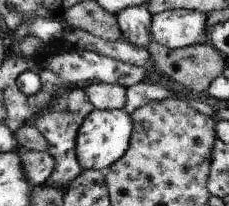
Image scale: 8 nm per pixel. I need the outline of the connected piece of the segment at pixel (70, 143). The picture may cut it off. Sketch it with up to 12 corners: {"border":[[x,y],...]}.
{"border":[[81,85],[66,94],[66,111],[41,110],[30,122],[48,142],[60,189],[83,171],[76,137],[95,109]]}

